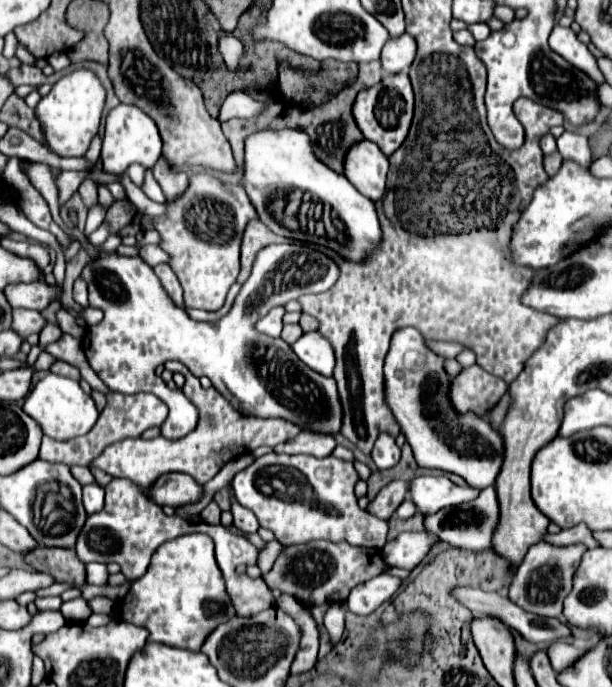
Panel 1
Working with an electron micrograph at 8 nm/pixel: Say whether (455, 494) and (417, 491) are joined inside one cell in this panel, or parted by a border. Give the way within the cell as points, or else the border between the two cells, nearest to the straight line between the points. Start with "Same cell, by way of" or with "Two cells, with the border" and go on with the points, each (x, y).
Same cell, by way of (435, 496)

